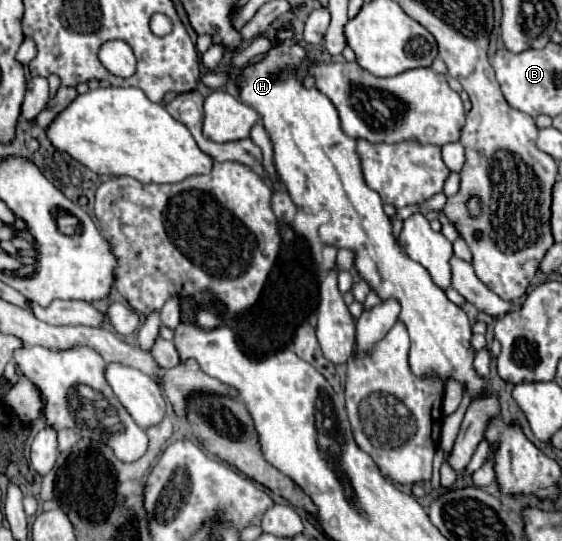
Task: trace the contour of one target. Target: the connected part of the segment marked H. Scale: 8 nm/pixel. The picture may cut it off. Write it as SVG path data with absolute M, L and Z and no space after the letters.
M285 25L283 29L277 31L277 39L271 45L271 49L263 55L263 59L257 63L247 63L245 67L241 67L237 75L237 87L241 93L239 99L257 109L257 113L263 119L263 127L273 143L273 163L281 183L285 185L293 203L305 213L317 215L321 209L331 213L329 223L323 223L319 227L319 241L323 245L333 245L337 249L351 249L355 253L355 269L359 277L369 283L369 289L373 289L381 301L395 299L401 305L397 321L405 323L411 335L411 351L409 351L411 373L419 377L437 377L443 383L455 379L463 387L463 391L469 393L471 397L493 393L489 377L481 377L473 367L475 349L471 347L471 325L465 311L459 309L455 303L451 303L445 291L431 281L427 269L409 259L407 253L401 249L399 241L393 235L393 223L389 215L385 215L383 211L383 201L379 193L369 189L367 183L363 183L363 169L359 163L359 153L355 151L357 141L347 137L345 131L341 129L339 113L335 111L331 99L327 99L327 95L323 95L317 87L307 89L299 81L297 69L303 63L307 63L307 51L295 41L293 27Z

